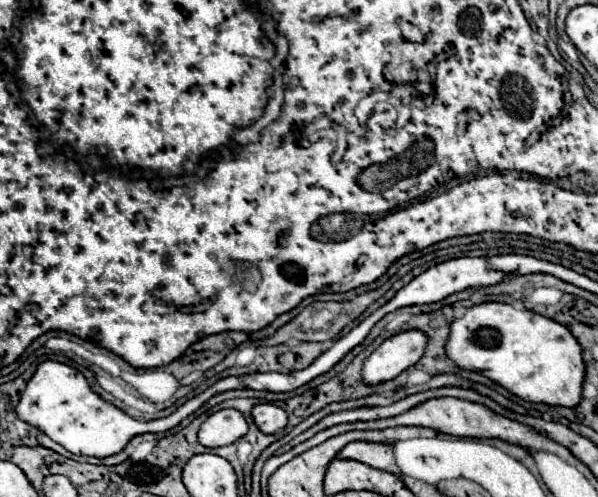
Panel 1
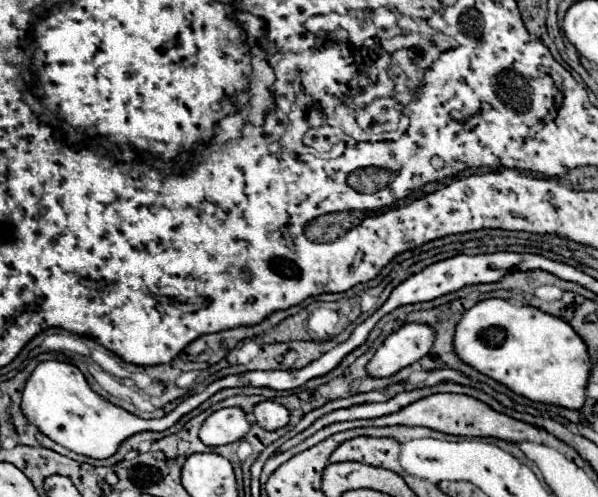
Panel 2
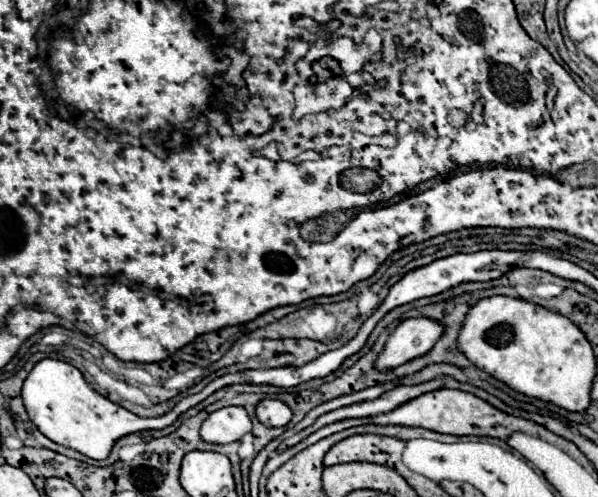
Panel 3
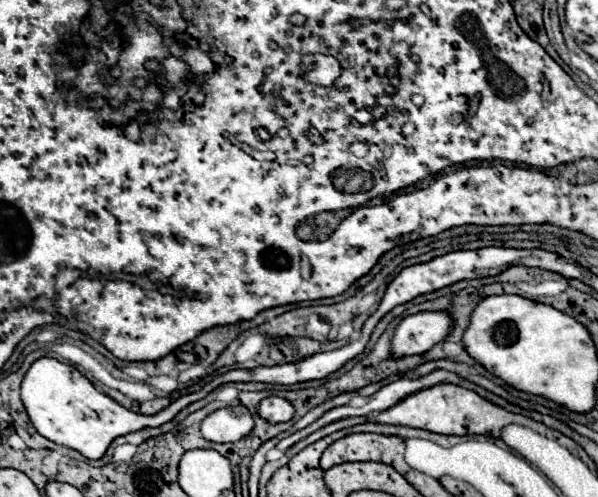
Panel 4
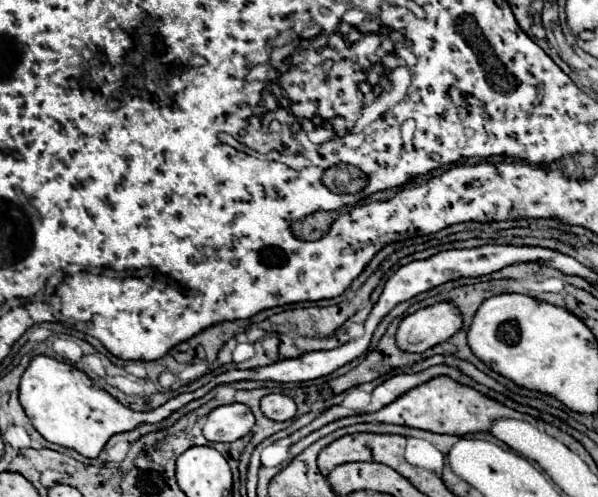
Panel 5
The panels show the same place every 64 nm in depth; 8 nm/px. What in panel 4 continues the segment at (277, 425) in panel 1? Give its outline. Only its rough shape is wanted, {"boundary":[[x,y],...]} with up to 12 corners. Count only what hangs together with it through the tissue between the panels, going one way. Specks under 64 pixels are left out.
{"boundary":[[270,396],[260,402],[258,416],[270,424],[288,422],[294,408]]}

